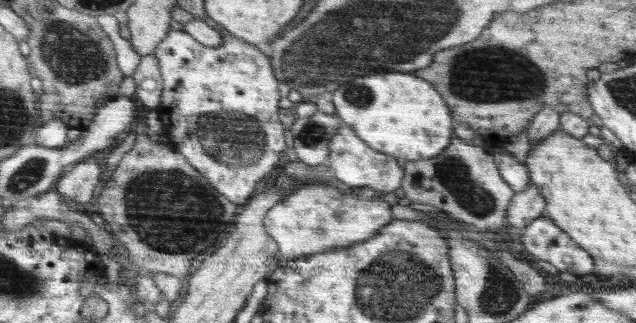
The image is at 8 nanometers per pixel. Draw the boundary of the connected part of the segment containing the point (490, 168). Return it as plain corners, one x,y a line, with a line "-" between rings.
452,138
451,142
433,158
409,160
405,164
404,189
409,202
431,204
438,210
450,214
453,218
476,226
478,231
506,230
506,210
510,206
515,191
501,178
492,153
487,146
477,146
460,138

